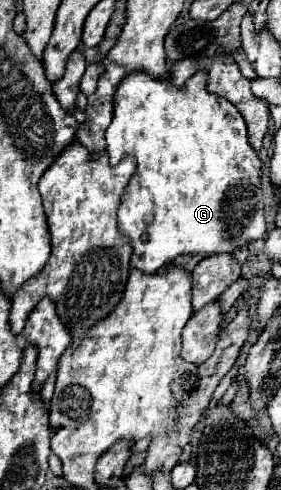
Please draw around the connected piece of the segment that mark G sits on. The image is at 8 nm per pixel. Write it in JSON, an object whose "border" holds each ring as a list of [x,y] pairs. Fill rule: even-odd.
{"border":[[[131,71],[125,79],[121,79],[121,83],[115,89],[115,103],[113,103],[113,121],[107,127],[107,153],[113,165],[117,165],[125,155],[133,155],[137,159],[137,169],[121,197],[121,205],[117,211],[119,217],[119,231],[123,235],[127,235],[131,239],[133,245],[133,259],[131,265],[145,271],[145,273],[155,273],[157,269],[161,269],[167,261],[175,259],[177,255],[189,255],[189,253],[233,253],[237,247],[241,245],[249,245],[251,241],[257,241],[265,235],[265,217],[263,217],[263,195],[261,195],[261,179],[259,179],[259,169],[261,169],[261,161],[259,155],[255,153],[255,149],[251,147],[249,139],[247,139],[247,127],[245,127],[245,119],[243,115],[237,111],[237,107],[233,107],[233,103],[229,103],[223,97],[217,97],[213,93],[207,91],[207,73],[205,71],[197,71],[183,87],[175,87],[169,81],[169,75],[163,79],[155,79],[153,75],[149,75],[147,71]]]}

